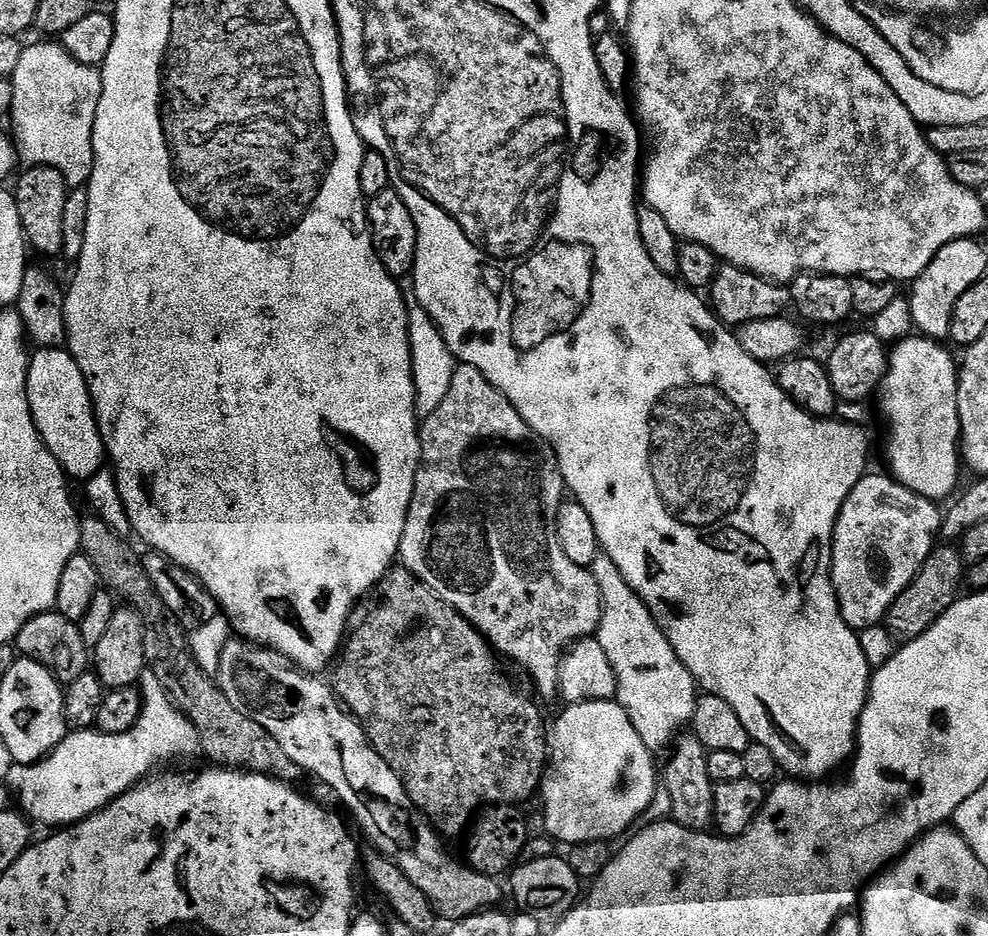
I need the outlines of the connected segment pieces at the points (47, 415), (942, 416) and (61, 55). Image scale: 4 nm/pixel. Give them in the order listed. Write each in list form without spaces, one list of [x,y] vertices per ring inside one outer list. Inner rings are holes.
[[[61,347],[37,349],[31,355],[27,376],[27,398],[36,429],[44,444],[54,454],[55,460],[63,466],[65,476],[73,481],[86,482],[105,467],[104,439],[96,421],[96,411],[92,408],[92,399],[82,378],[82,370],[78,370],[78,362],[75,362],[67,349]]]
[[[913,334],[897,343],[888,354],[888,373],[886,378],[880,383],[878,401],[880,400],[880,412],[884,415],[884,420],[888,423],[888,468],[893,480],[896,483],[906,486],[914,494],[933,502],[947,501],[949,497],[957,491],[956,483],[960,480],[960,470],[962,472],[962,457],[960,454],[960,415],[958,414],[958,364],[950,353],[944,349],[945,345],[938,340],[929,340],[927,336]]]
[[[59,43],[32,44],[21,51],[18,66],[10,77],[14,86],[14,106],[10,113],[11,135],[14,137],[15,155],[25,160],[25,165],[37,168],[53,168],[64,176],[69,189],[84,188],[92,176],[94,166],[94,118],[102,94],[100,68],[83,64],[74,58]]]

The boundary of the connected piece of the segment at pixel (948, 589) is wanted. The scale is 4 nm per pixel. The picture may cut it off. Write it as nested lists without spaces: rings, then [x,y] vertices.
[[[938,546],[934,548],[931,554],[928,555],[927,562],[920,568],[920,572],[913,580],[911,587],[904,590],[891,604],[891,608],[886,617],[886,626],[889,632],[892,633],[893,639],[905,644],[913,641],[914,638],[921,637],[942,614],[946,614],[946,610],[950,610],[950,606],[956,604],[962,592],[960,583],[962,586],[965,580],[966,561],[962,555],[961,549],[956,546]]]

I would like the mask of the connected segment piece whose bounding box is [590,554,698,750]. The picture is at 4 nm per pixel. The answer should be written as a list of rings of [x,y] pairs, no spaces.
[[[598,554],[590,566],[590,571],[594,582],[598,582],[598,590],[602,598],[602,618],[598,629],[598,639],[602,650],[606,650],[606,658],[610,658],[610,666],[614,666],[616,675],[616,694],[615,699],[626,710],[634,730],[646,742],[646,746],[653,750],[659,748],[667,749],[675,741],[680,728],[691,721],[694,714],[694,706],[698,699],[698,685],[696,679],[682,666],[678,654],[674,654],[674,646],[670,646],[668,635],[654,622],[646,602],[630,590],[626,578],[622,578],[622,570],[614,566],[614,562],[606,555]]]

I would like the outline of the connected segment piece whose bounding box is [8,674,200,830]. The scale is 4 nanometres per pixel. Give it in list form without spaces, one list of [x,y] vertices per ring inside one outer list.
[[[151,674],[143,677],[142,699],[144,705],[138,722],[126,734],[107,736],[99,730],[72,730],[49,756],[38,763],[11,765],[8,784],[20,799],[19,807],[37,825],[49,824],[49,829],[60,830],[76,824],[105,808],[123,792],[135,788],[156,770],[151,768],[200,752],[196,728],[173,704],[158,678]]]

